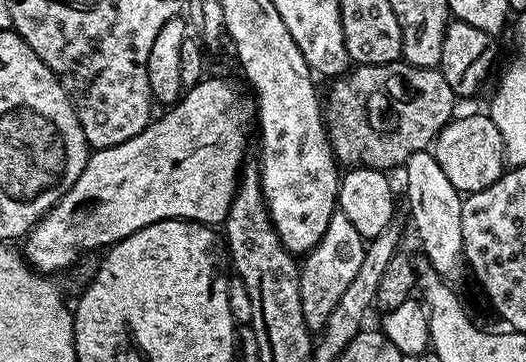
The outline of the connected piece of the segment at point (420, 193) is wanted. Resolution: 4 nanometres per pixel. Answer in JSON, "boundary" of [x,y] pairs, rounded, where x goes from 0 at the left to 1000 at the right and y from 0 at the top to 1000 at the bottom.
{"boundary":[[[816,414],[789,420],[770,445],[770,547],[778,555],[778,591],[785,599],[785,624],[793,633],[793,657],[800,666],[798,699],[816,721],[819,740],[835,751],[848,779],[867,782],[867,768],[884,746],[880,704],[880,597],[876,564],[880,539],[850,497],[842,464]]]}

